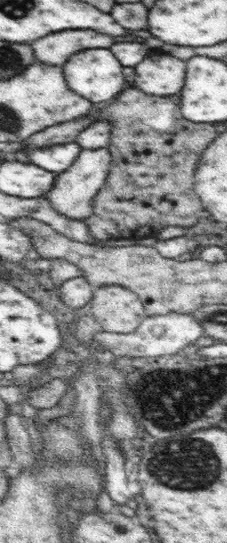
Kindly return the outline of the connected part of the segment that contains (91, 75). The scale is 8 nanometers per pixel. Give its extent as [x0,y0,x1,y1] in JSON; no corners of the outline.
[62,47,124,104]

